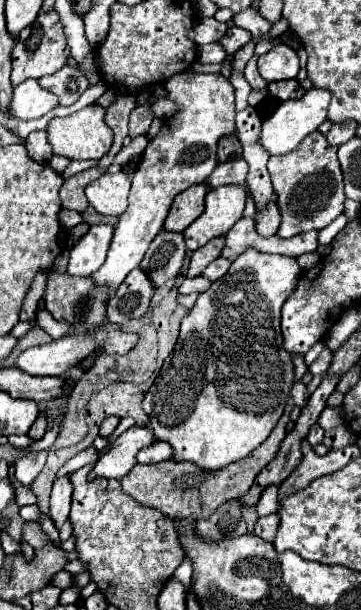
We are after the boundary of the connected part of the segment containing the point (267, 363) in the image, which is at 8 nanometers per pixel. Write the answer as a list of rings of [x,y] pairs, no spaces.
[[[246,250],[220,280],[212,282],[212,286],[200,294],[194,308],[184,316],[178,344],[164,360],[158,378],[142,402],[156,440],[164,440],[172,446],[172,460],[188,460],[202,470],[220,470],[222,466],[246,458],[270,436],[294,384],[292,356],[282,346],[280,308],[292,296],[300,272],[302,268],[296,258]]]

